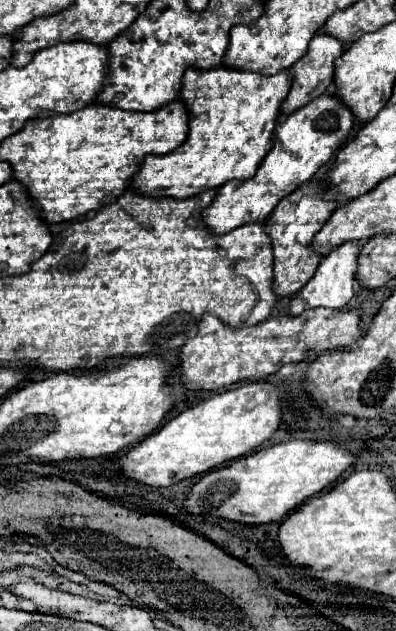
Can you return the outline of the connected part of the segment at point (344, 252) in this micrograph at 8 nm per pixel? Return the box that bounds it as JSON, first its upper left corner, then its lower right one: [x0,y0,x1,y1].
[290,241,362,315]

